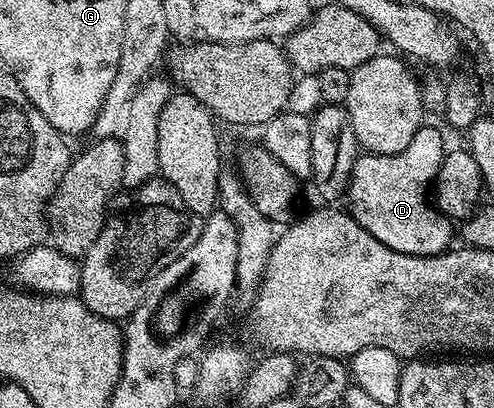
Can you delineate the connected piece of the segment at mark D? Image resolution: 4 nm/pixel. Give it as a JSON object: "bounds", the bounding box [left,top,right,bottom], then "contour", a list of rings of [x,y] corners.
{"bounds":[347,124,455,256],"contour":[[[430,124],[422,125],[419,132],[415,132],[415,140],[403,148],[403,152],[394,154],[370,154],[358,153],[353,171],[349,174],[349,189],[347,191],[348,213],[354,220],[375,240],[387,244],[395,252],[403,252],[411,256],[435,256],[446,253],[450,249],[449,241],[455,238],[455,226],[450,219],[446,218],[436,205],[431,201],[431,183],[435,177],[435,171],[441,166],[441,161],[447,153],[447,145],[441,139],[441,134]]]}

